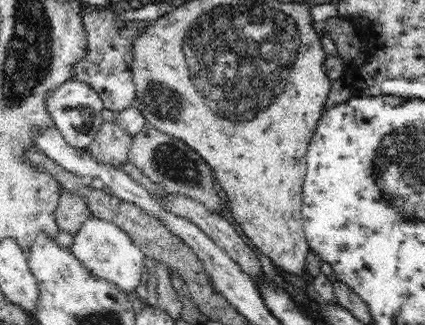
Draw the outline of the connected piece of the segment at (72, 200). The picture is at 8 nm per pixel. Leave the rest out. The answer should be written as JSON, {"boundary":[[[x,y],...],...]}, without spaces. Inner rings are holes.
{"boundary":[[[70,192],[62,193],[55,211],[59,230],[74,236],[90,217],[91,210],[84,198]]]}

